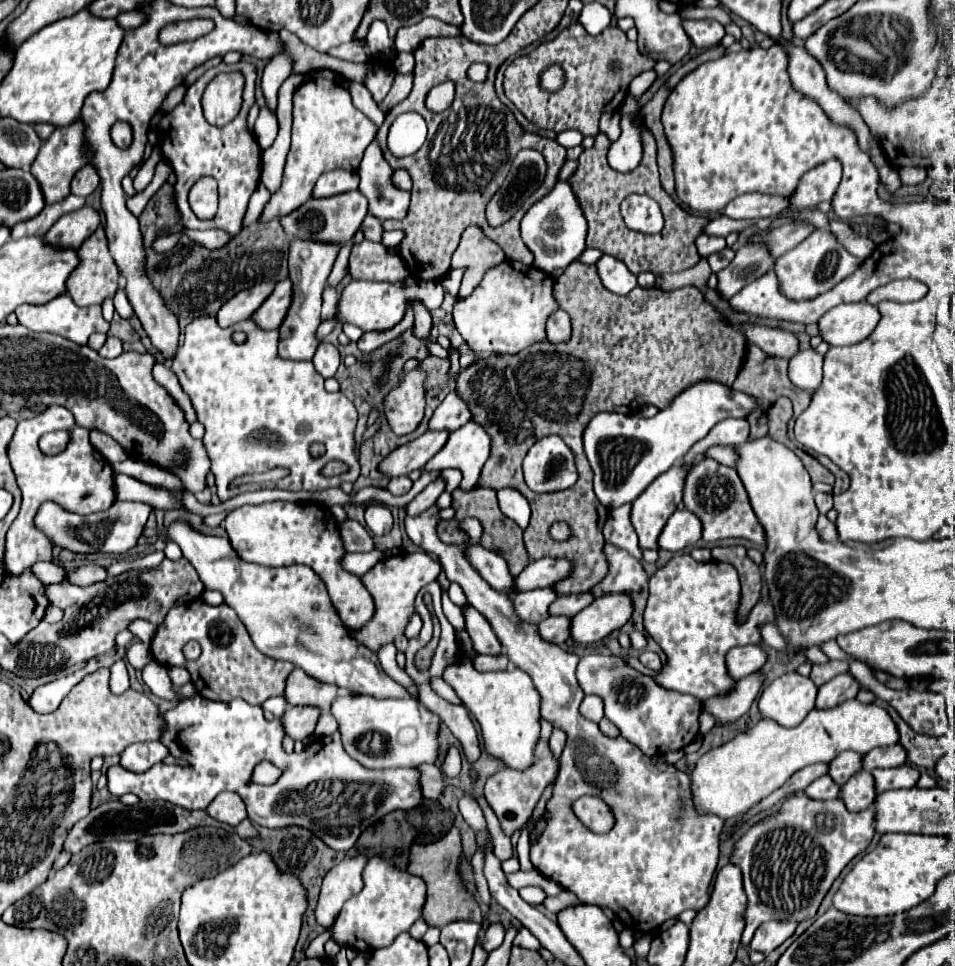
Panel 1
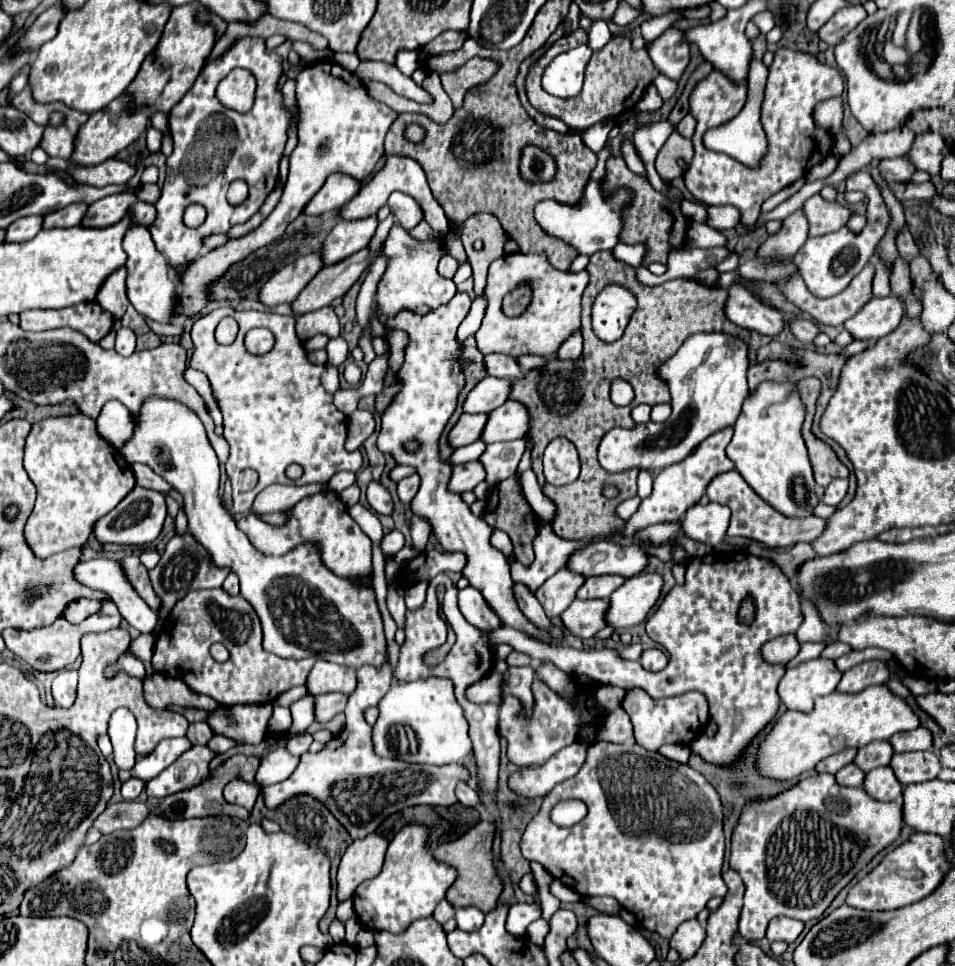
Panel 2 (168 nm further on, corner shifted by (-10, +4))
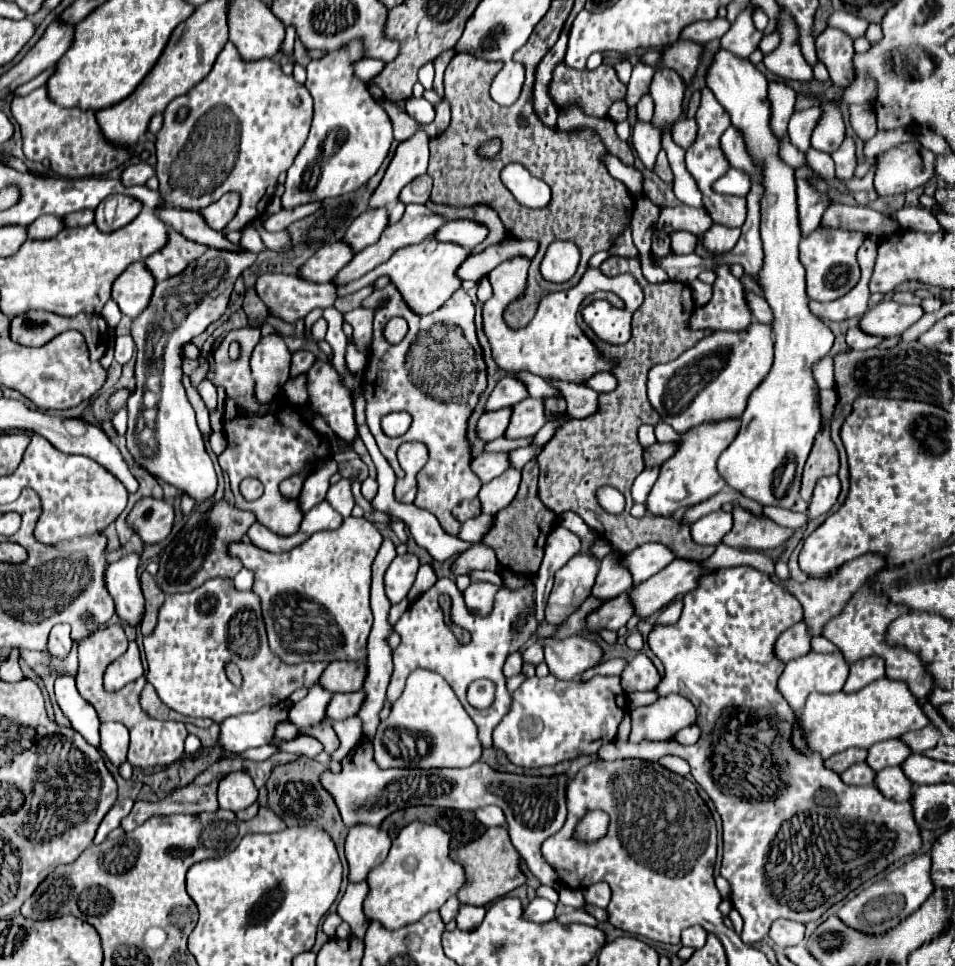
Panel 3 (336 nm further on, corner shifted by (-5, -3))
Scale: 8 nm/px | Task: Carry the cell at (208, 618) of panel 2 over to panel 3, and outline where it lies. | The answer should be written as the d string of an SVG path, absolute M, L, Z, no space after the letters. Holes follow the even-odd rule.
M220 578L202 584L198 590L192 590L190 594L166 596L166 602L160 608L156 630L144 638L144 652L148 660L146 680L156 688L162 702L184 716L194 718L202 716L212 718L214 722L222 722L224 718L242 712L256 712L264 706L276 706L278 702L286 700L294 690L314 686L328 664L328 662L306 662L288 666L282 664L278 658L274 658L274 654L270 654L268 648L258 596L250 590L238 592L232 580L220 580ZM228 660L238 664L244 678L242 686L234 686L226 678L224 662Z

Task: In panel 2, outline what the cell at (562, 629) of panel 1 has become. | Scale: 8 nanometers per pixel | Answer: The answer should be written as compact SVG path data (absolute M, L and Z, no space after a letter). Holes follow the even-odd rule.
M575 599L569 609L561 615L563 625L577 637L589 639L597 635L603 627L607 627L605 615L607 615L609 599L591 599L591 601L579 601Z

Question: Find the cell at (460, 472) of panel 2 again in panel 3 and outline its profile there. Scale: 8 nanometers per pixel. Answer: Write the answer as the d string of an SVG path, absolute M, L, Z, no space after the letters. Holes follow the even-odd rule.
M506 452L502 454L480 454L470 462L470 468L476 472L482 484L488 484L496 476L500 476L504 470L508 470L506 464Z

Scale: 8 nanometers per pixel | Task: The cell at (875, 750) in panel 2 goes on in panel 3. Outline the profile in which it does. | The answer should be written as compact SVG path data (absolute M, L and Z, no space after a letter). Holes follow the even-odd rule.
M886 740L880 744L874 744L868 750L868 758L866 764L878 772L886 766L898 766L900 762L904 762L910 756L910 750L906 750L906 746L902 746L900 740Z

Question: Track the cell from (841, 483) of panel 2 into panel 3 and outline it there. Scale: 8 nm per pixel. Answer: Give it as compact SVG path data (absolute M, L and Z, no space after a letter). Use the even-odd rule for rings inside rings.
M826 476L818 480L818 486L814 488L814 496L808 506L810 518L818 518L822 514L828 514L830 508L836 504L840 494L840 480L838 476Z

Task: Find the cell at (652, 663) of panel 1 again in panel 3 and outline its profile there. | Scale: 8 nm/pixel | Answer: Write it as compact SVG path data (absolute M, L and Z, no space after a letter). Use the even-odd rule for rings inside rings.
M638 652L628 666L622 672L622 688L624 692L636 692L636 690L654 690L660 682L660 674L652 660Z

